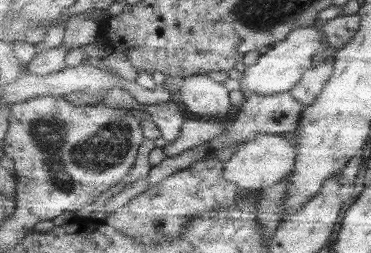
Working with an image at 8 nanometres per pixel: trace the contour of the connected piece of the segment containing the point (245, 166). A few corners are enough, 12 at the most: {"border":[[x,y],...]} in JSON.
{"border":[[261,134],[227,161],[226,178],[243,192],[289,178],[298,141]]}

